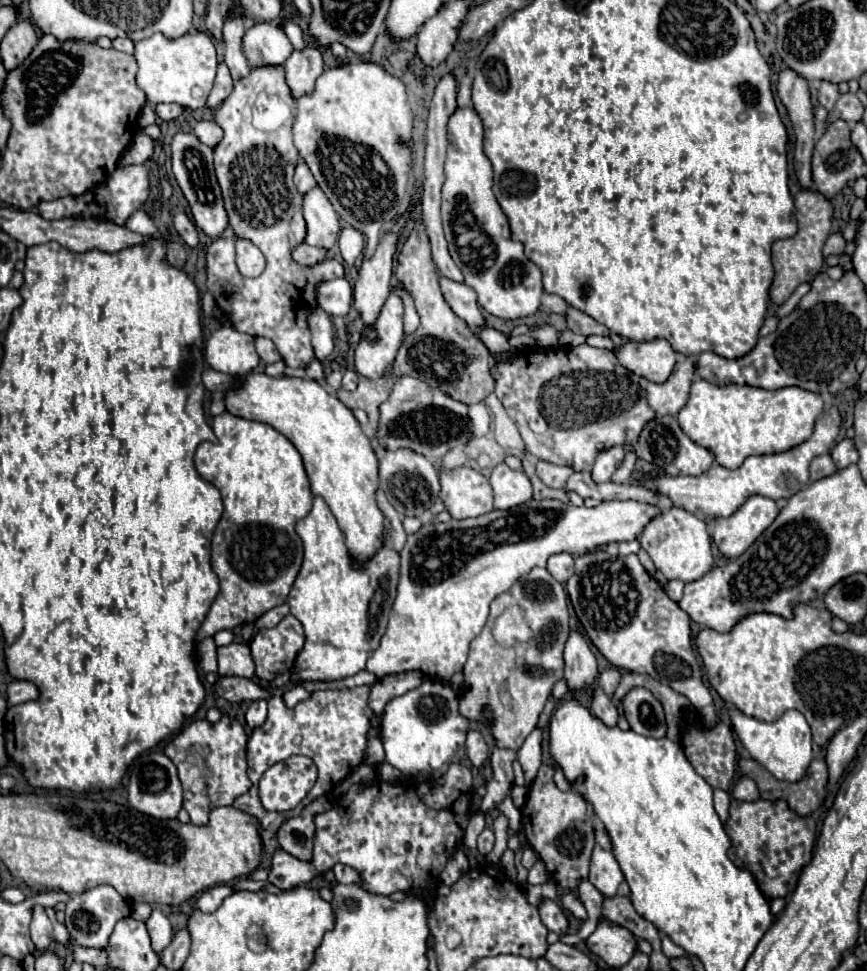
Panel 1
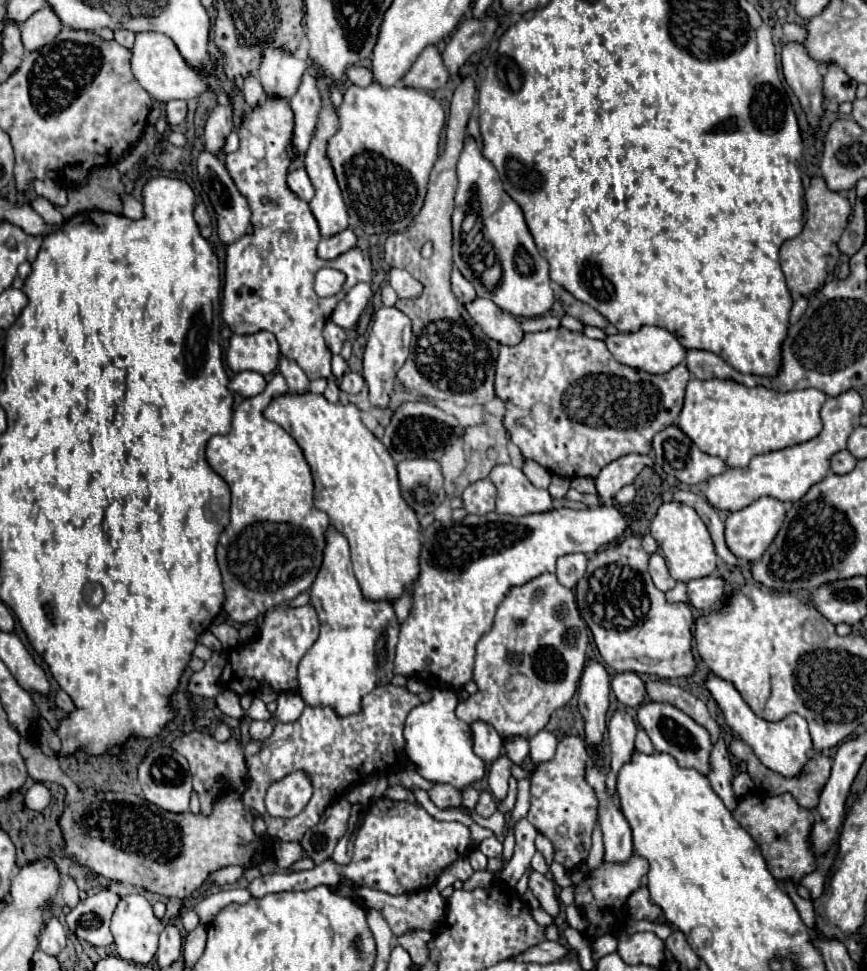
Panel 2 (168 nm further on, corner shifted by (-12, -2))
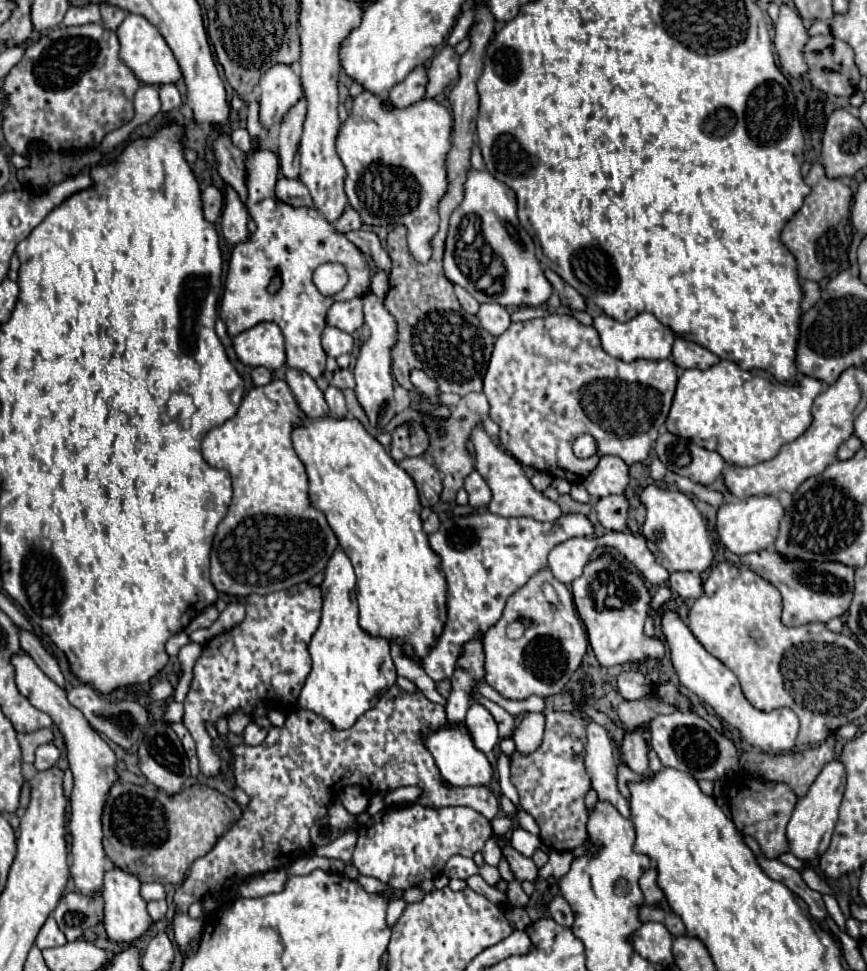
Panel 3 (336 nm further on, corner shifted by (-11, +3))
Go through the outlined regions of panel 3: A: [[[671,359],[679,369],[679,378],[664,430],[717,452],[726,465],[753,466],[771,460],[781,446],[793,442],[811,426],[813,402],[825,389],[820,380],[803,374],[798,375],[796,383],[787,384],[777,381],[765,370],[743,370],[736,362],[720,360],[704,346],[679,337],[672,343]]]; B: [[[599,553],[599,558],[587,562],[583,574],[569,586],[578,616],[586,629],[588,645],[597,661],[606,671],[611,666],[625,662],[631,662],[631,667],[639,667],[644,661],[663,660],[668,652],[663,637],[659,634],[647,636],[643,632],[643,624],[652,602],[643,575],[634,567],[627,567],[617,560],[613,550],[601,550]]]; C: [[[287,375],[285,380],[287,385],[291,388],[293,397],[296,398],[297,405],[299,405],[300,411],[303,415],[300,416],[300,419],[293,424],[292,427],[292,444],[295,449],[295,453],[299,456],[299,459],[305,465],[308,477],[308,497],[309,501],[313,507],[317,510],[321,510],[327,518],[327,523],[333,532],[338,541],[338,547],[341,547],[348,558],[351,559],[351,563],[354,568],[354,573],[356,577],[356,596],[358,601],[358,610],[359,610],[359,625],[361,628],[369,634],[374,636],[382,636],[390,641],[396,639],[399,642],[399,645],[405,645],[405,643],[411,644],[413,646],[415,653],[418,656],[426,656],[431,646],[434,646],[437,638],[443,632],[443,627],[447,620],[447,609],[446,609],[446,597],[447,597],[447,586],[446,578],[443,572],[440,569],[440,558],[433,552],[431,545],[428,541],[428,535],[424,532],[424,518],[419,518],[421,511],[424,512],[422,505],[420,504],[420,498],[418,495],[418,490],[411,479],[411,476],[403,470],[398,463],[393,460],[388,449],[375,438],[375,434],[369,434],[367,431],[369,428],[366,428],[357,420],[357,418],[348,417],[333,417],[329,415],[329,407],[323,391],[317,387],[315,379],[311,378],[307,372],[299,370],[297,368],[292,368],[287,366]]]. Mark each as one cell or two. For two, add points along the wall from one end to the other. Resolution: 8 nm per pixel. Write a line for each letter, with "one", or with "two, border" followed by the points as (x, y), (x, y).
A: two, border (720, 361), (705, 369), (692, 367), (679, 372)
B: one
C: two, border (303, 414), (311, 417), (328, 415)

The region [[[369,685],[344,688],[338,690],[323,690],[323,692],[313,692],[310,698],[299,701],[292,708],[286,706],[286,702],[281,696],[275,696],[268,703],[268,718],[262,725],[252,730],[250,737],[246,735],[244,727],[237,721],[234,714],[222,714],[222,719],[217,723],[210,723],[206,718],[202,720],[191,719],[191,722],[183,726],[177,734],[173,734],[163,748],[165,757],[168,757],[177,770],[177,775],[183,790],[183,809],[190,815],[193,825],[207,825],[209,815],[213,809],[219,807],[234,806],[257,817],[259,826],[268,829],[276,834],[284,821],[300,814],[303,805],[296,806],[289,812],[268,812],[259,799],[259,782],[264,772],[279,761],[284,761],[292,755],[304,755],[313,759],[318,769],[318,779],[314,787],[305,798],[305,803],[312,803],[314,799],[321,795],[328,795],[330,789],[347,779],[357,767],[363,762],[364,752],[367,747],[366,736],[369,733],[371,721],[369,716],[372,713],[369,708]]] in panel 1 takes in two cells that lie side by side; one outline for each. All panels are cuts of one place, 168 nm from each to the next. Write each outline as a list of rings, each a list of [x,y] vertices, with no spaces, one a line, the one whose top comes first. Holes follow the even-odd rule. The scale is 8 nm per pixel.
[[[369,685],[344,688],[338,690],[323,690],[313,692],[310,698],[299,701],[292,708],[286,706],[281,696],[275,696],[268,703],[268,718],[262,725],[255,727],[248,738],[247,773],[252,783],[248,793],[237,797],[233,806],[257,817],[259,826],[276,834],[284,821],[300,814],[303,805],[296,806],[289,812],[268,812],[259,799],[259,782],[264,772],[279,761],[284,761],[292,755],[304,755],[313,759],[318,769],[318,779],[305,798],[305,803],[312,803],[321,795],[328,795],[330,789],[347,779],[363,762],[367,747],[366,736],[369,733],[372,713],[369,708]]]
[[[222,714],[221,718],[217,723],[210,723],[206,718],[191,719],[163,748],[165,757],[176,767],[183,790],[183,809],[189,813],[193,825],[207,825],[213,809],[233,806],[237,797],[252,788],[247,773],[249,736],[234,714]]]

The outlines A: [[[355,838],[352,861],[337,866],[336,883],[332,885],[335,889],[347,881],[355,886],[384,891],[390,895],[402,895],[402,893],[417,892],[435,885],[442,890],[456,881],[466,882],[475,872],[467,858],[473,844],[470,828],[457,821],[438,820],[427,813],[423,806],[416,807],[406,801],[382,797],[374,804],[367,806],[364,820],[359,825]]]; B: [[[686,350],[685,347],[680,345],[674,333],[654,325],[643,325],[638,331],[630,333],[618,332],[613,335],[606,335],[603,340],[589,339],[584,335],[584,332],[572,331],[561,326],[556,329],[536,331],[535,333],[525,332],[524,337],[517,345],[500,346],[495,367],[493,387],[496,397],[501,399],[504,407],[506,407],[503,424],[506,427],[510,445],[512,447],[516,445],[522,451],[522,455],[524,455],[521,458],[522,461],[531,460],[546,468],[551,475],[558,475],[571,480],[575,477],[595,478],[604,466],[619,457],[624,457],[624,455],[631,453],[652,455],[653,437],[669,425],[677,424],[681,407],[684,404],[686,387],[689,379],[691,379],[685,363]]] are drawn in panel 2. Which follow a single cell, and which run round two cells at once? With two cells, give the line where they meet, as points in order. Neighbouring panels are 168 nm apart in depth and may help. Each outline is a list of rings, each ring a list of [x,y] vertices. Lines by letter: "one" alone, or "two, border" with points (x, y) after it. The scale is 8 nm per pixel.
A: two, border (466, 857), (458, 858), (449, 865), (438, 876), (437, 884)
B: two, border (603, 339), (607, 350), (619, 362), (647, 372), (663, 373), (679, 362), (684, 362)

